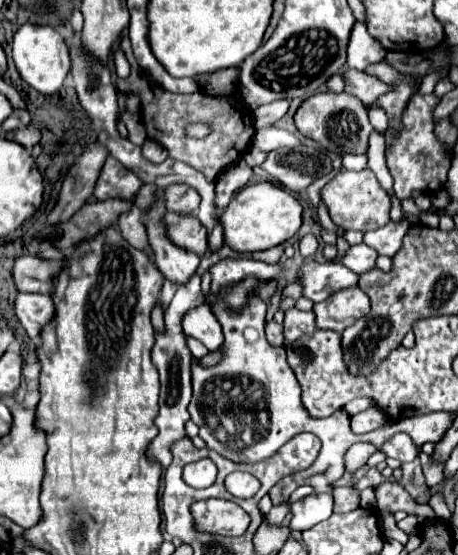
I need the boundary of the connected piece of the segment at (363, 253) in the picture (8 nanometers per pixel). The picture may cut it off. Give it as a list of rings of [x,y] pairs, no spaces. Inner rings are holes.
[[[360,243],[360,245],[352,245],[352,247],[346,251],[344,257],[334,257],[332,261],[334,261],[334,263],[342,263],[342,265],[348,267],[352,273],[362,275],[364,271],[368,271],[368,269],[374,267],[376,257],[378,257],[378,253],[376,253],[372,247]]]

